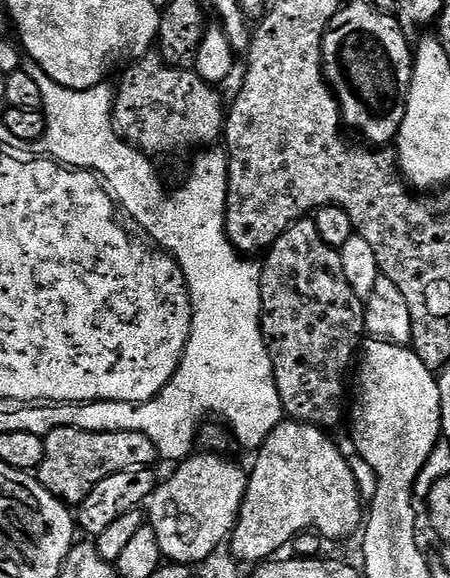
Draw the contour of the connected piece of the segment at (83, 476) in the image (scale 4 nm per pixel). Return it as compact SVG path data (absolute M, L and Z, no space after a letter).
M59 425L44 435L44 439L43 464L39 464L35 477L47 492L51 492L51 496L70 508L76 508L99 480L107 480L107 476L115 476L115 472L127 468L156 467L159 462L155 444L151 444L143 432L80 430Z

